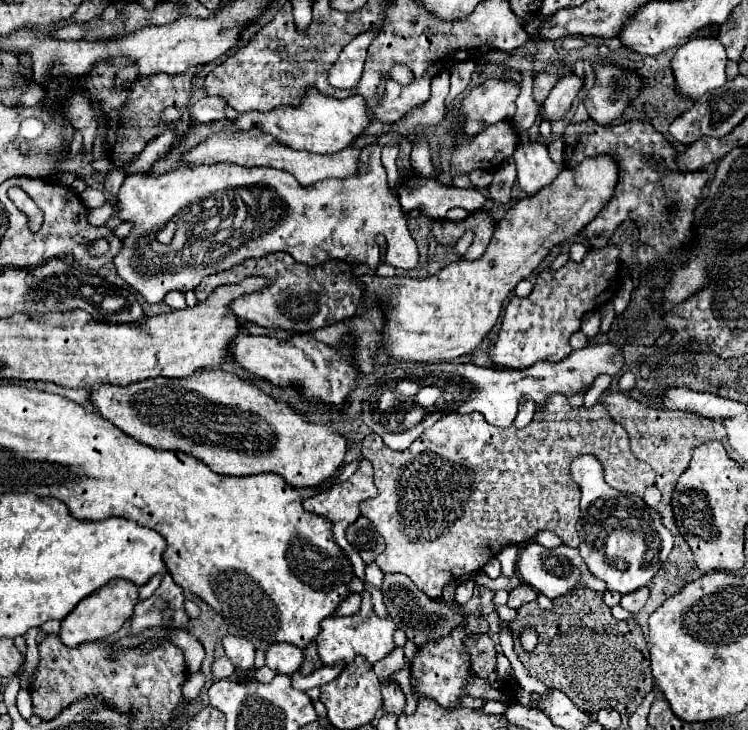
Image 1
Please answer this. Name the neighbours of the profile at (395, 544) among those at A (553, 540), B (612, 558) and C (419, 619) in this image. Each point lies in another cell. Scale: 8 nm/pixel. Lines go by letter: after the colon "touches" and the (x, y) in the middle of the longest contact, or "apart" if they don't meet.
A: touches (552, 531)
B: touches (581, 490)
C: touches (413, 583)

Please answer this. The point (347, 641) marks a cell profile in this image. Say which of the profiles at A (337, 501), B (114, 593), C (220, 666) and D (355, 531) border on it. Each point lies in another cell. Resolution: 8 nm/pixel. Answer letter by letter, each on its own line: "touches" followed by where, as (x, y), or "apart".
A: touches (373, 606)
B: apart
C: apart
D: apart

